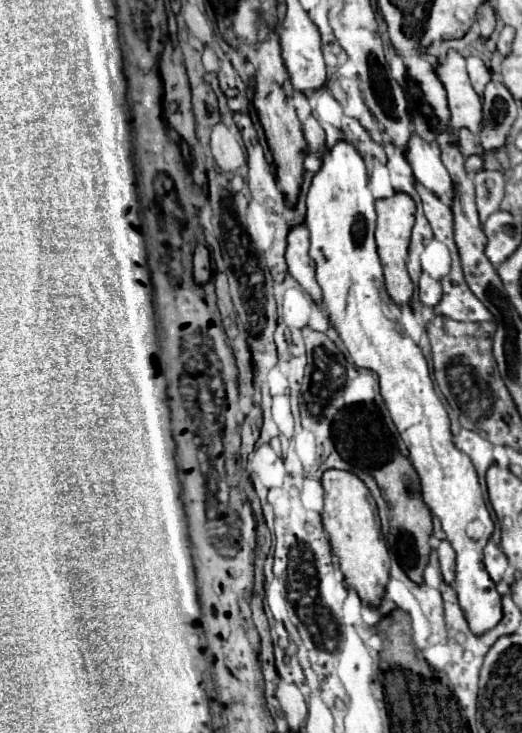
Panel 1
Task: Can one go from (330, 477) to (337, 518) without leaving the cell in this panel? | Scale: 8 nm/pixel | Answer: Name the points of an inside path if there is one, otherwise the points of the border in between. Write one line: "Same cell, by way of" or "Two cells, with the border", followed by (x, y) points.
Same cell, by way of (344, 479)

